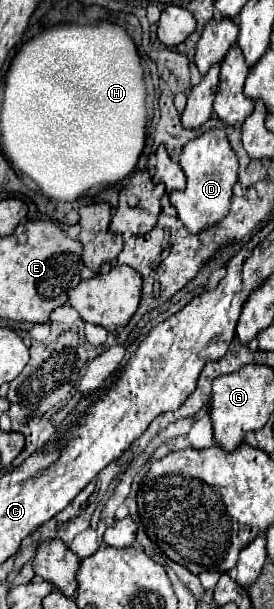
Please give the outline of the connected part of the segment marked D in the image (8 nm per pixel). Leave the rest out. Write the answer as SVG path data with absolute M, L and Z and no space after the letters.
M214 129L184 145L180 153L180 167L184 169L188 183L184 191L172 191L170 201L178 211L178 219L190 235L194 235L210 225L218 225L218 221L222 221L222 217L230 211L230 201L234 195L232 187L238 181L238 159L226 139L226 133L222 129Z

